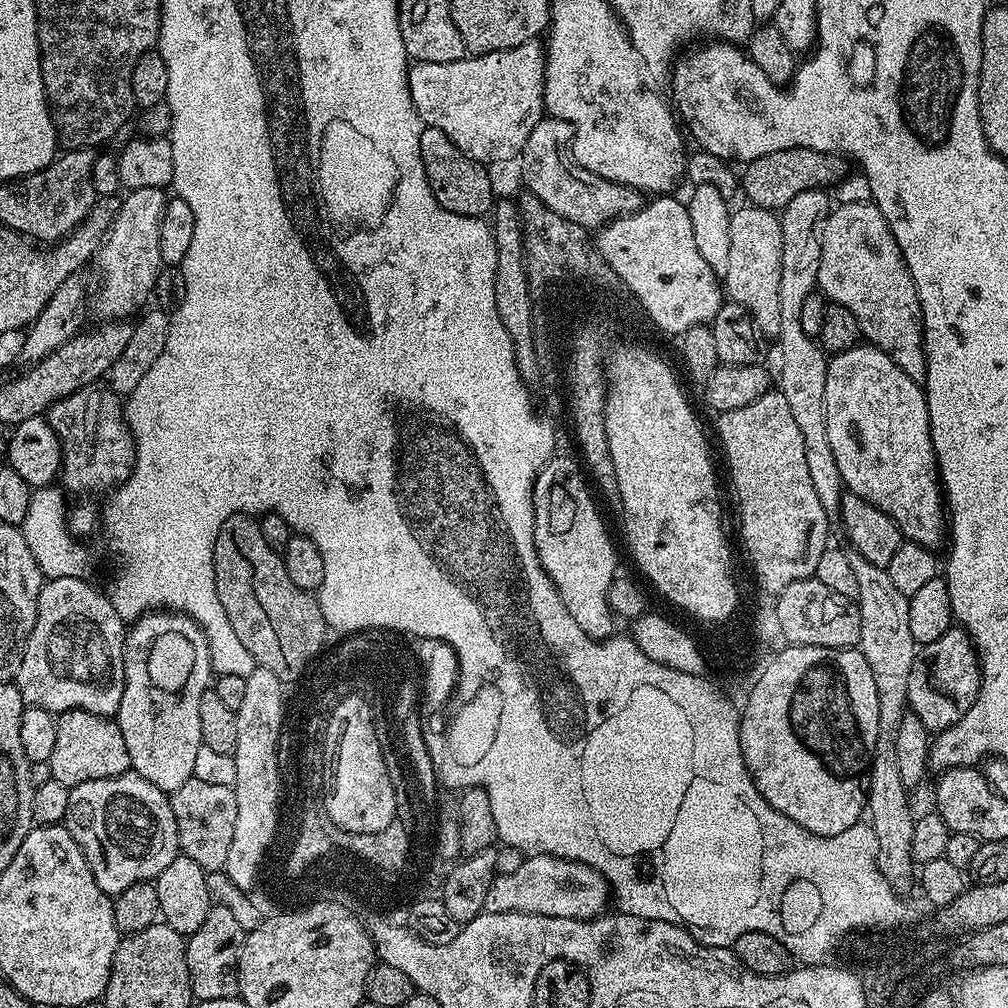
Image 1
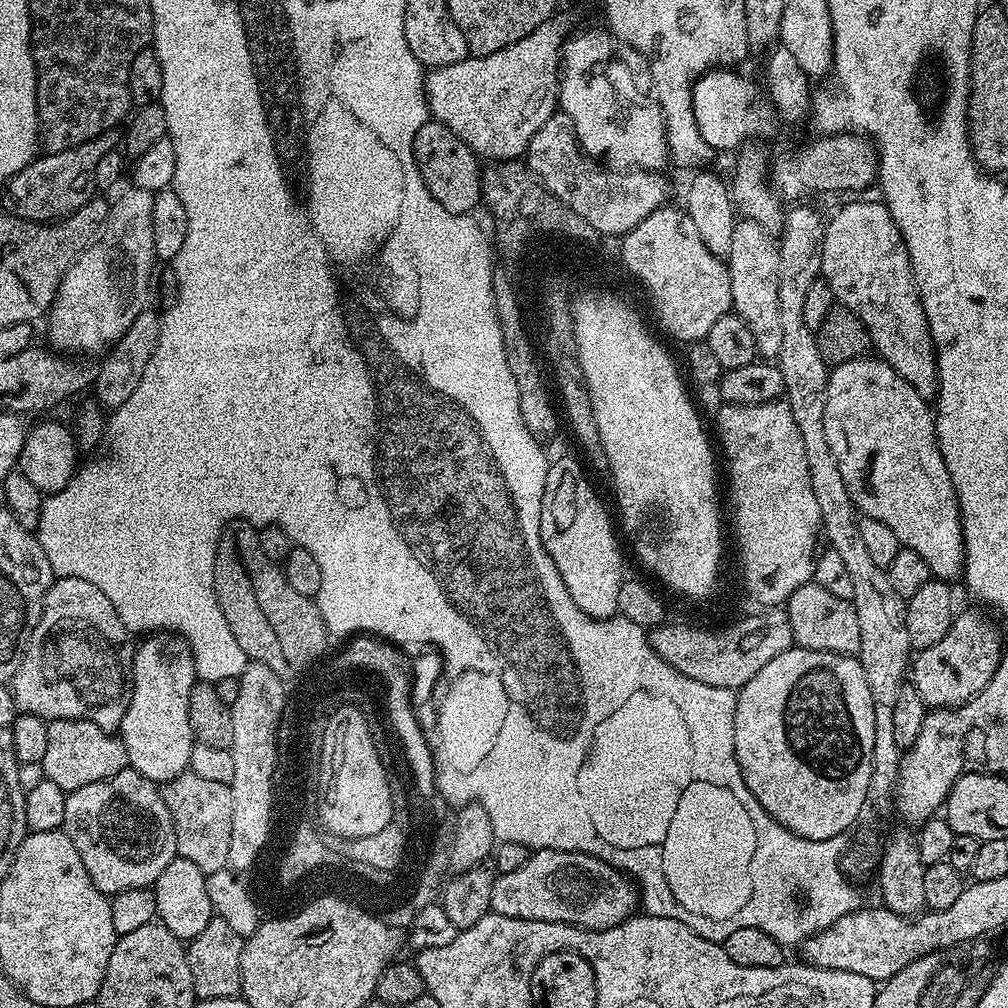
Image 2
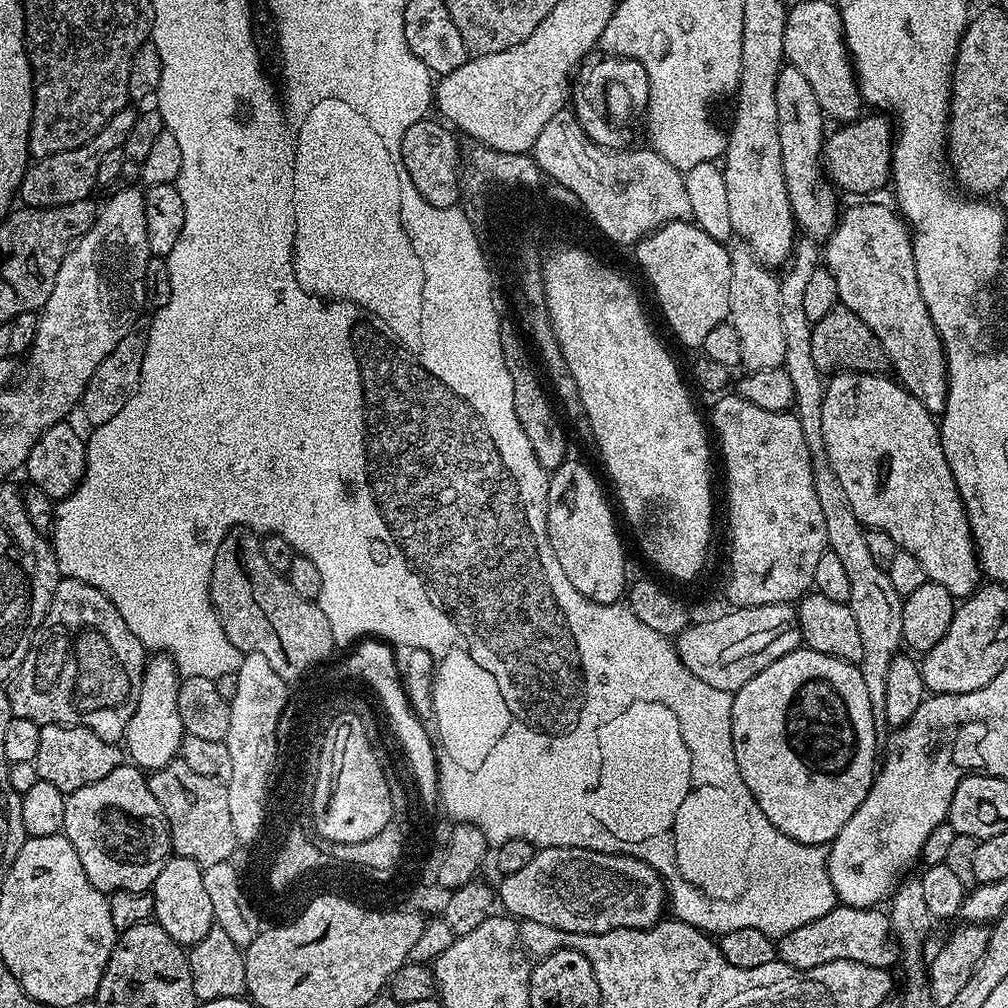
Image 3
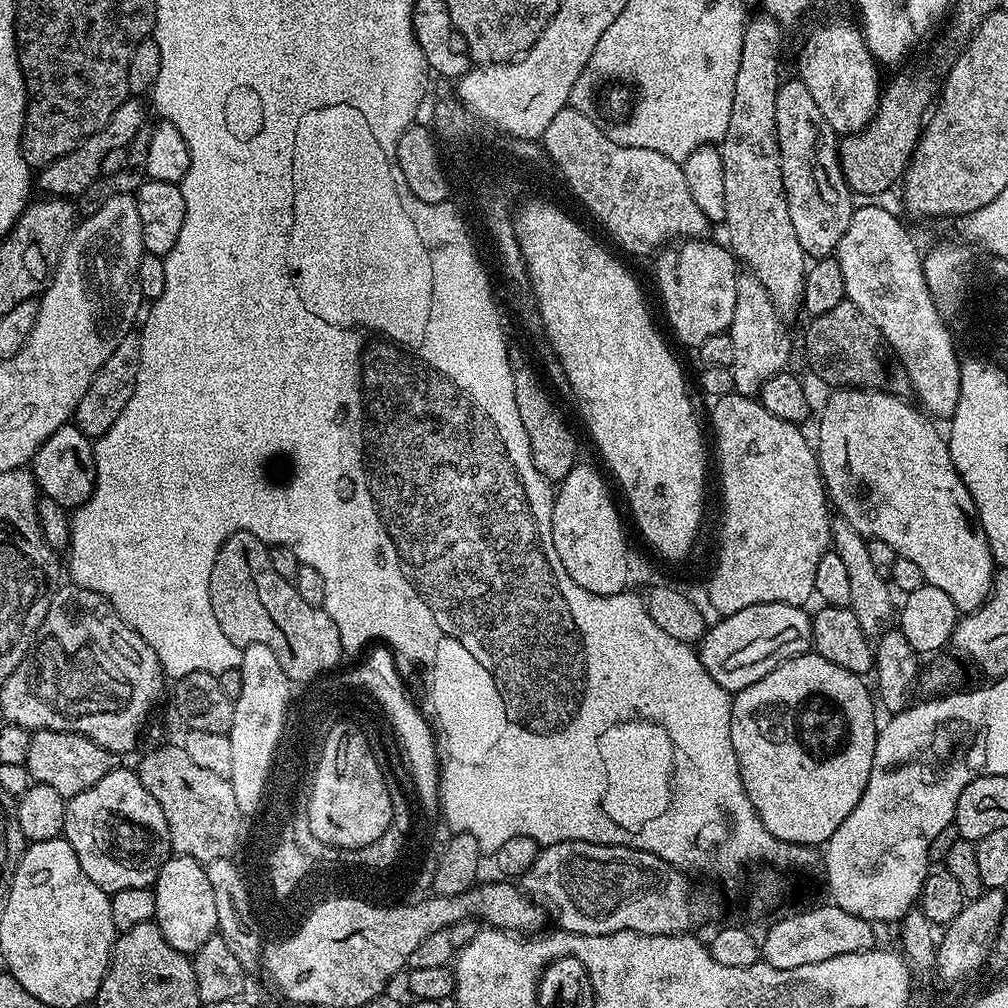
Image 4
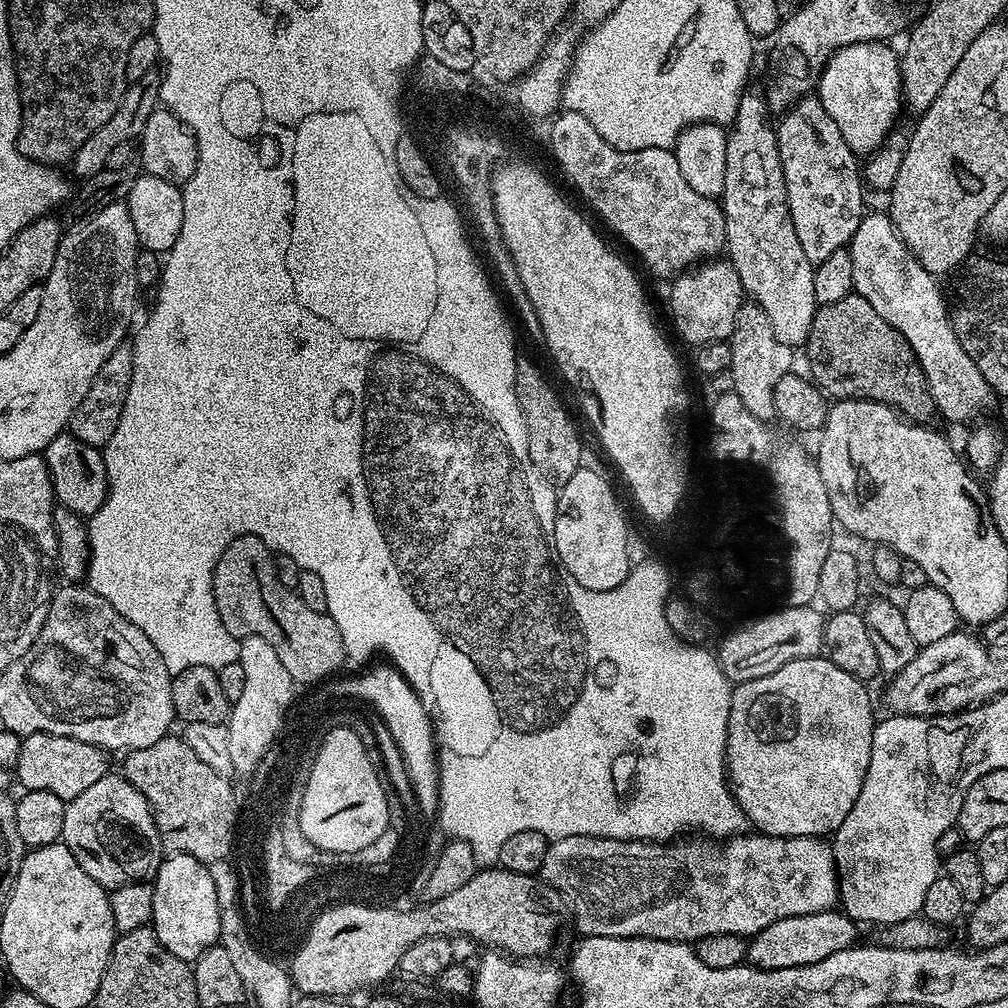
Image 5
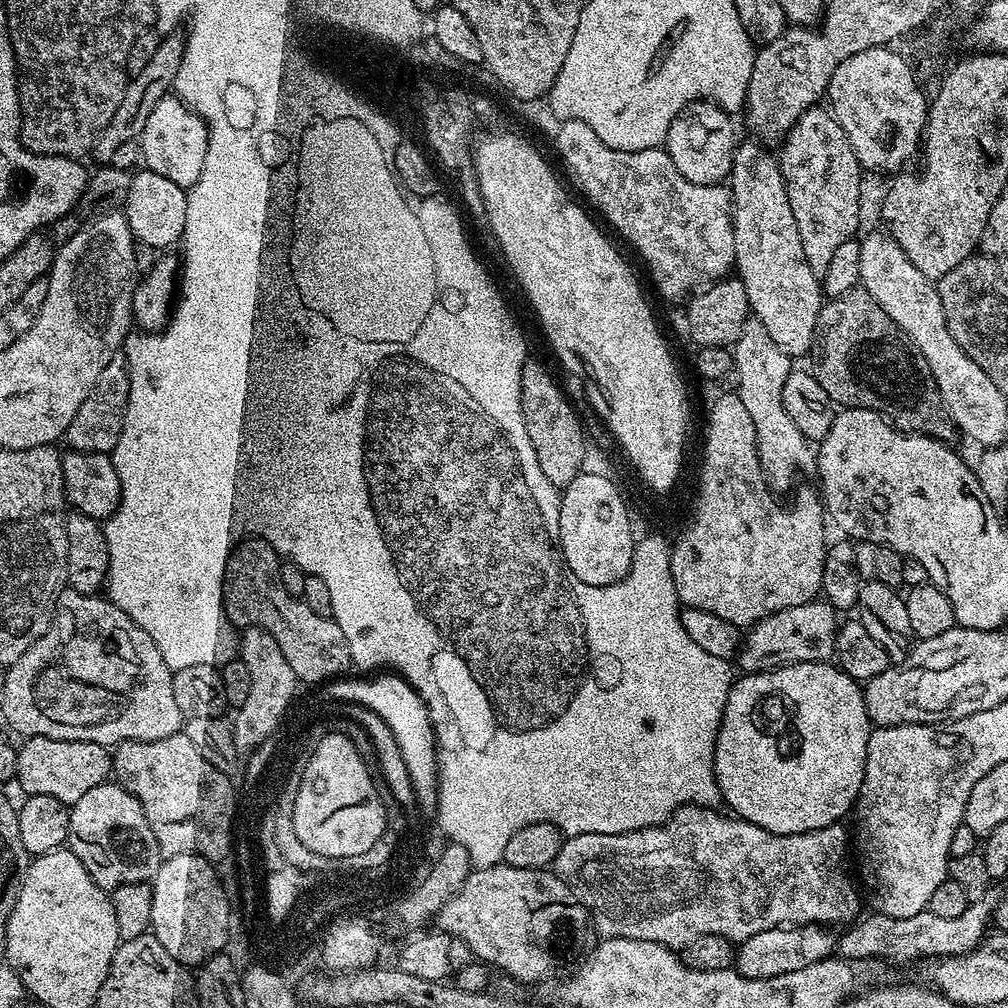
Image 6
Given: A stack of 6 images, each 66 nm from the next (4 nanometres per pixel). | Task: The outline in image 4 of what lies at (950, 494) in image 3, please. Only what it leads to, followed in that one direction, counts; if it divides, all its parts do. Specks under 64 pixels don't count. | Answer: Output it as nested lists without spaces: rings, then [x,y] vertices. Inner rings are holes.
[[[842,388],[833,391],[831,394],[833,396],[825,402],[824,409],[820,412],[818,457],[827,497],[831,507],[838,513],[839,519],[844,520],[850,526],[854,526],[854,530],[858,530],[858,534],[862,534],[868,540],[886,542],[886,546],[893,548],[897,556],[910,558],[910,562],[916,563],[918,570],[922,570],[925,584],[933,584],[938,586],[938,590],[950,594],[950,598],[954,598],[956,607],[961,613],[967,614],[976,608],[981,608],[988,601],[988,597],[991,596],[994,583],[992,547],[980,525],[980,519],[974,506],[974,498],[970,494],[970,490],[962,482],[962,478],[950,458],[945,433],[941,429],[939,432],[932,425],[935,423],[915,403],[912,403],[913,405],[907,404],[907,399],[894,396],[890,392],[876,392],[873,388]]]

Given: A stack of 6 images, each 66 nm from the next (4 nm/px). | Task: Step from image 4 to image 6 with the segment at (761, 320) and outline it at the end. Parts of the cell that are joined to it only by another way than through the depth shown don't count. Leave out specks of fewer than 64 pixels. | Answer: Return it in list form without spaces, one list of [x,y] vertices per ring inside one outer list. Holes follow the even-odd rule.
[[[750,318],[742,326],[742,334],[734,345],[734,370],[738,374],[738,395],[742,398],[742,406],[750,413],[750,422],[754,422],[756,449],[760,459],[760,469],[764,471],[764,479],[773,493],[781,494],[796,484],[796,479],[803,472],[812,472],[816,467],[816,452],[813,445],[794,426],[790,414],[786,414],[786,406],[782,406],[782,385],[794,371],[793,361],[770,338],[770,333],[762,322]]]

